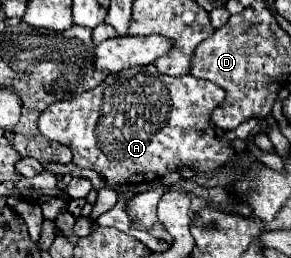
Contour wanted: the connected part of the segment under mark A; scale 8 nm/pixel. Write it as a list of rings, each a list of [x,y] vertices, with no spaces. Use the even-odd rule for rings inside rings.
[[[150,64],[144,76],[140,76],[140,68],[122,70],[118,74],[106,76],[96,88],[80,96],[52,104],[50,108],[46,108],[46,112],[40,114],[38,128],[46,138],[68,144],[74,154],[72,162],[80,168],[90,168],[100,174],[106,186],[132,184],[132,180],[128,178],[136,176],[140,176],[142,182],[152,182],[154,178],[162,178],[166,174],[176,172],[180,164],[192,164],[192,168],[196,168],[198,172],[212,172],[236,154],[230,142],[220,142],[216,138],[216,132],[210,124],[210,114],[224,100],[224,96],[226,92],[208,80],[200,80],[192,74],[180,78],[164,74],[162,78],[156,66]]]

